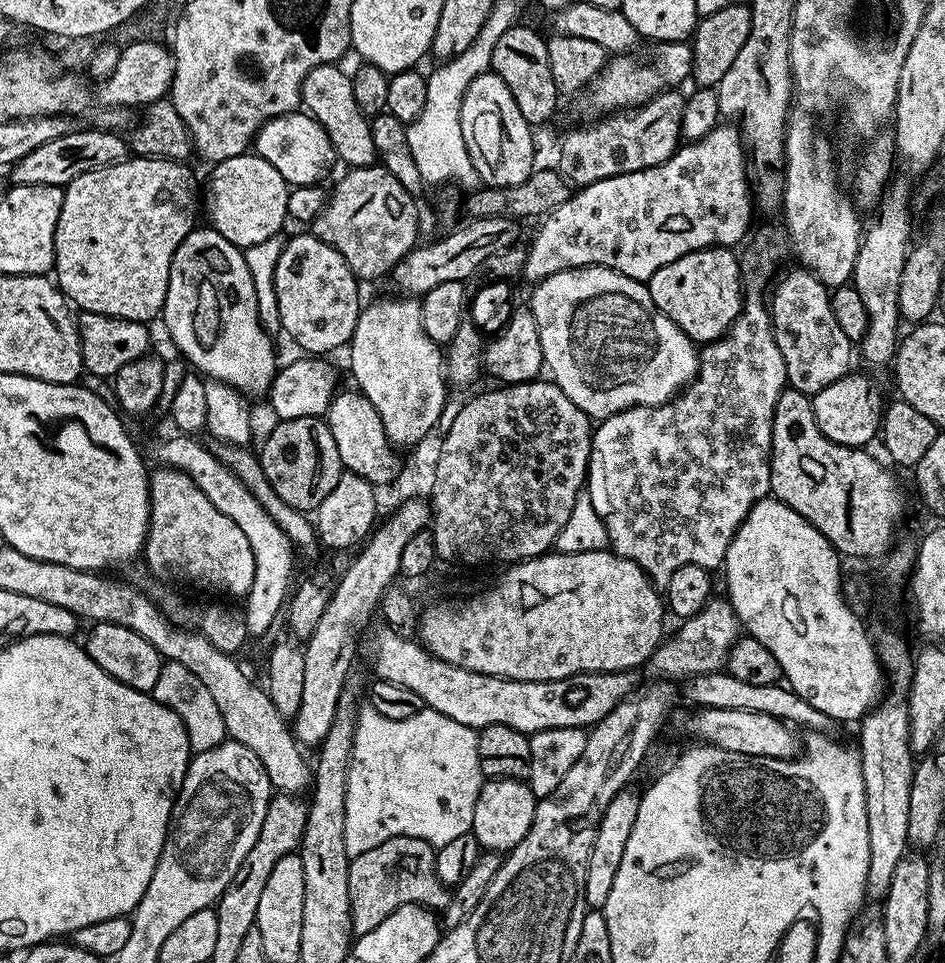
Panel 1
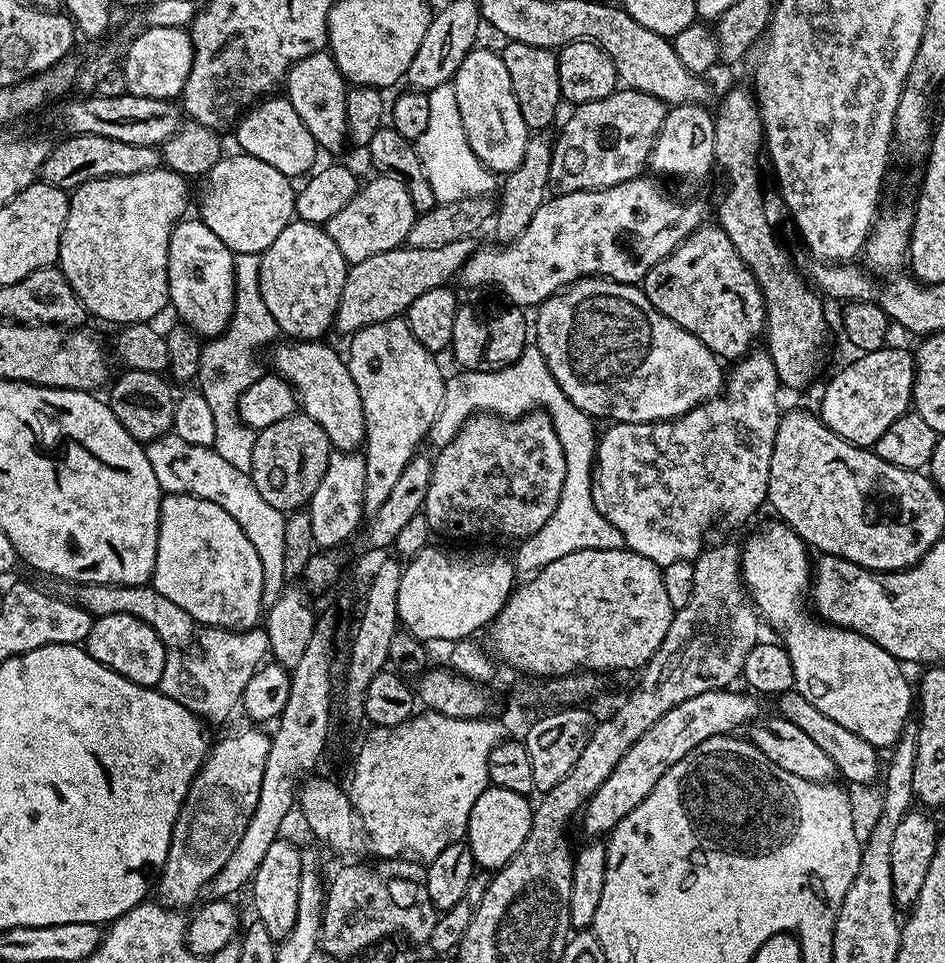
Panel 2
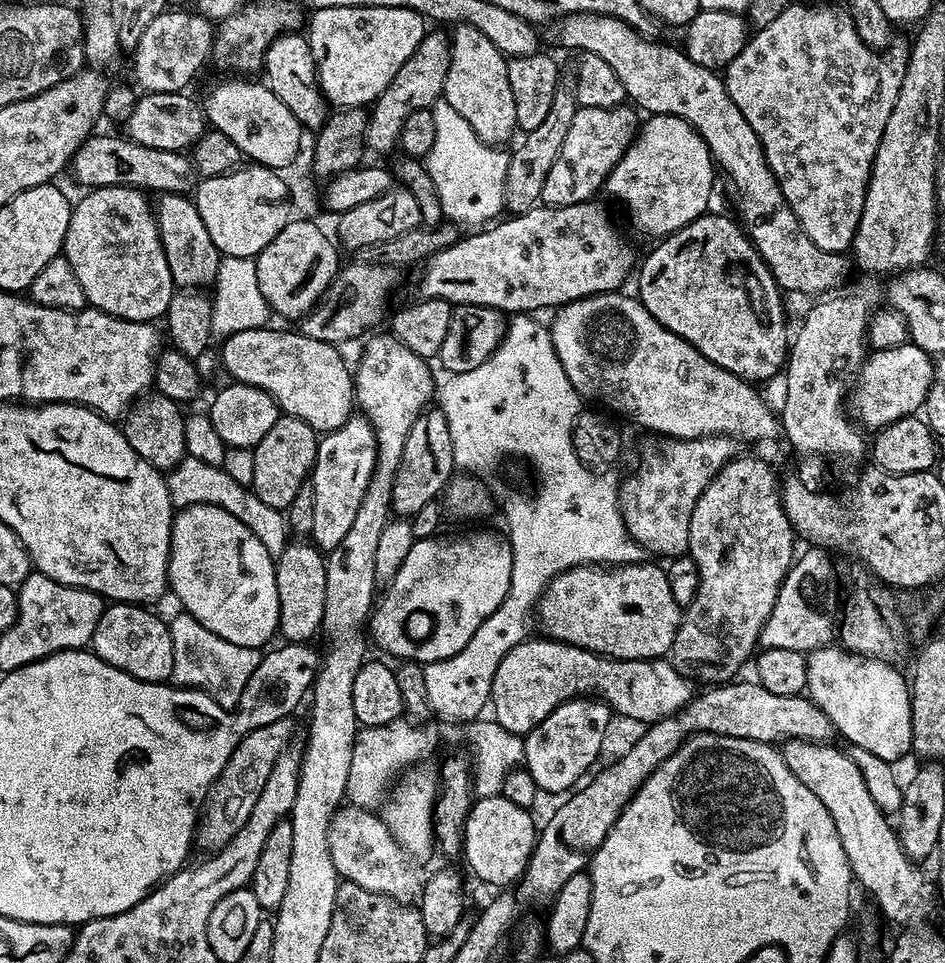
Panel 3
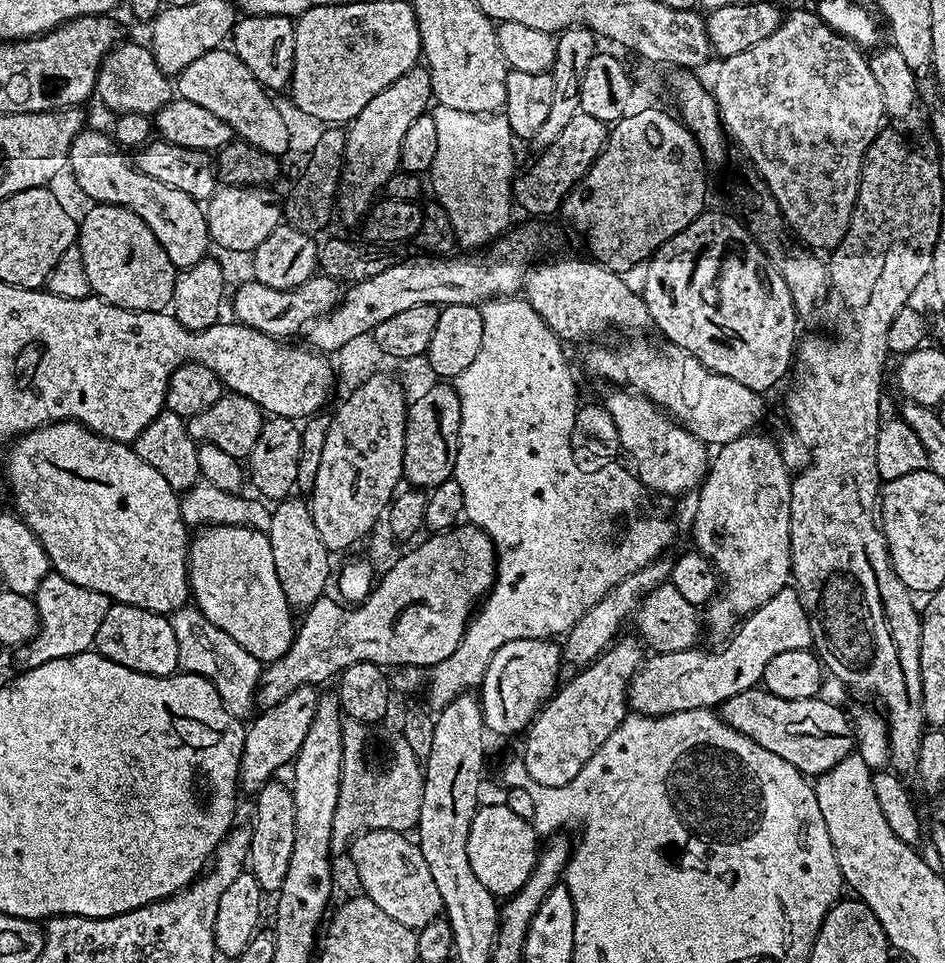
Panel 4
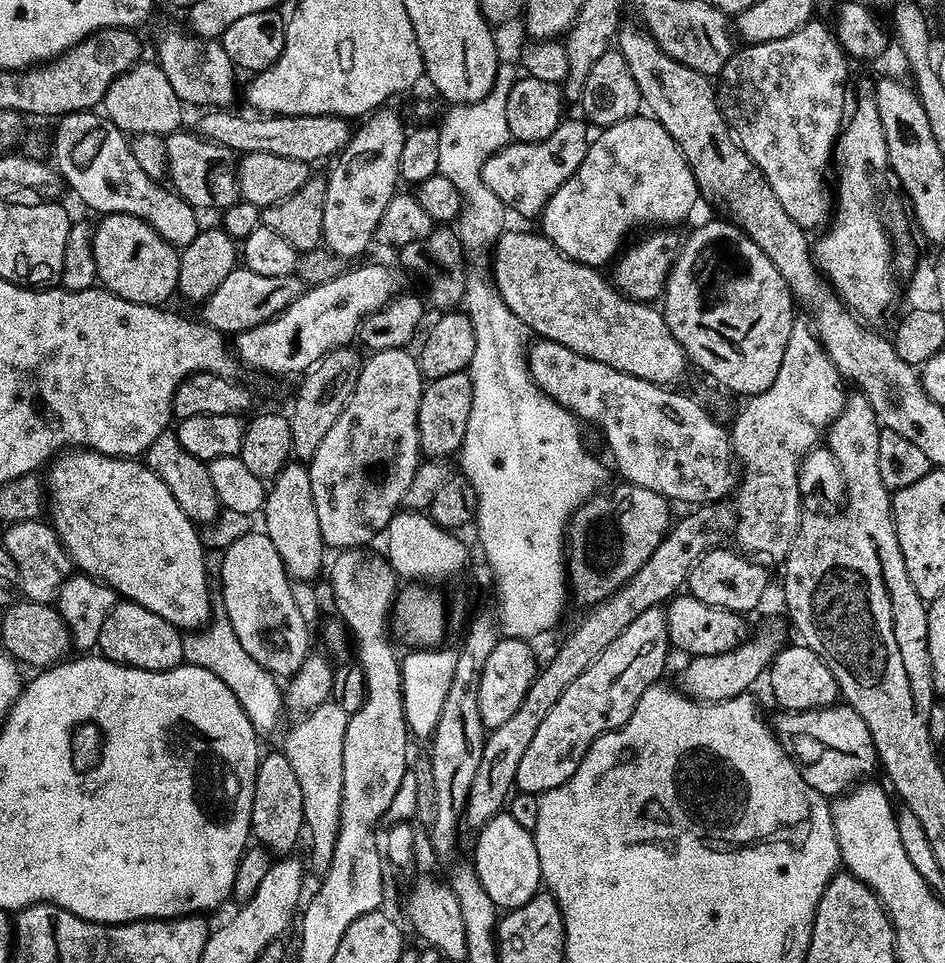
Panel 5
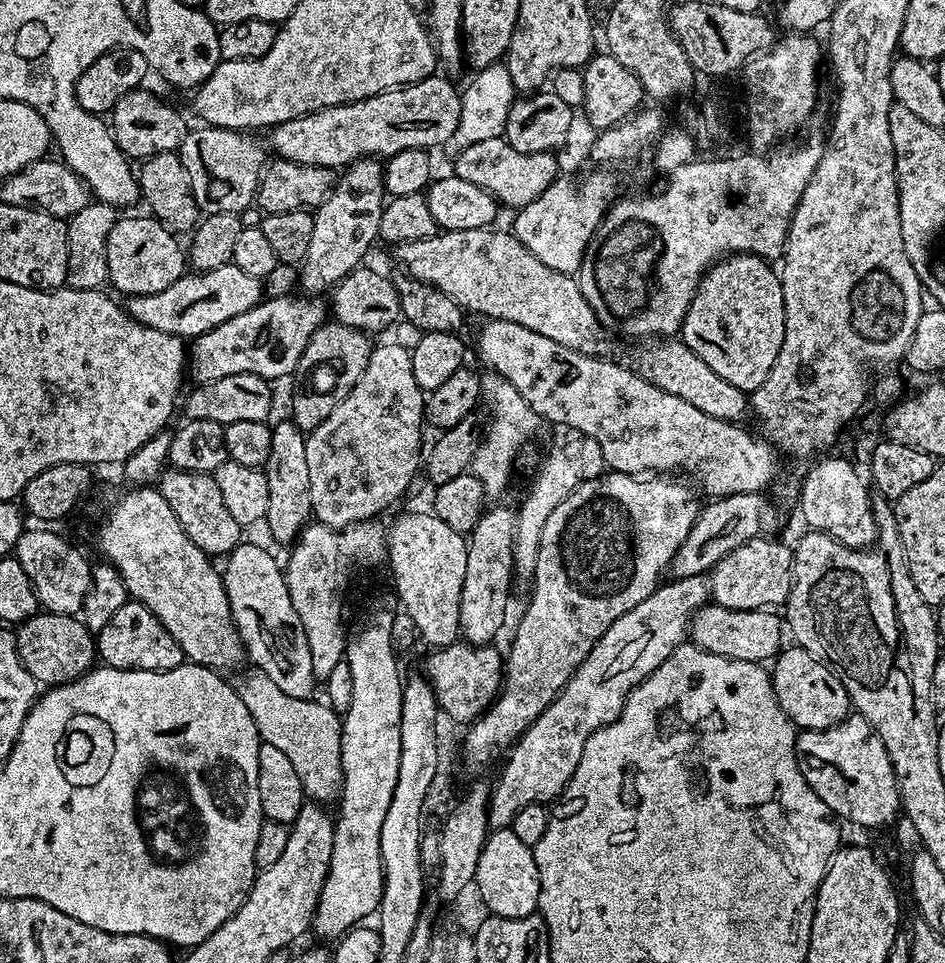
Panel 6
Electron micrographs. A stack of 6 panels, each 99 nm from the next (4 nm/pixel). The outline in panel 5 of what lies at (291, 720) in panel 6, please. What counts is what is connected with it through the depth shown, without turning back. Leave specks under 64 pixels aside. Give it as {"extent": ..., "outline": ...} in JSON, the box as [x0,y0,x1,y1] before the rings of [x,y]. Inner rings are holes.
{"extent":[183,604,349,879],"outline":[[[222,604],[213,607],[213,620],[207,628],[199,629],[184,636],[183,654],[185,663],[193,667],[210,670],[216,677],[222,678],[230,687],[234,700],[245,710],[248,722],[254,726],[259,737],[264,738],[274,731],[280,714],[284,712],[283,691],[279,681],[266,671],[243,649],[229,624],[228,611]],[[328,701],[301,717],[280,745],[288,763],[298,777],[302,789],[305,827],[310,834],[309,871],[323,879],[333,862],[334,847],[338,838],[341,816],[342,744],[345,741],[349,713],[337,703]]]}

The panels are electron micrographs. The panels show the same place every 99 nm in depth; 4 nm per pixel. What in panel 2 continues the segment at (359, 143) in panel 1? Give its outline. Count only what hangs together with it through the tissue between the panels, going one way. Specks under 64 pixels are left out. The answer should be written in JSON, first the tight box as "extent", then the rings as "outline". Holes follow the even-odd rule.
{"extent":[286,51,349,152],"outline":[[[331,51],[315,52],[302,58],[288,72],[286,81],[286,98],[290,106],[302,118],[302,126],[310,130],[317,149],[328,152],[340,152],[344,144],[349,143],[348,127],[346,126],[346,98],[349,85],[338,70],[336,60]]]}

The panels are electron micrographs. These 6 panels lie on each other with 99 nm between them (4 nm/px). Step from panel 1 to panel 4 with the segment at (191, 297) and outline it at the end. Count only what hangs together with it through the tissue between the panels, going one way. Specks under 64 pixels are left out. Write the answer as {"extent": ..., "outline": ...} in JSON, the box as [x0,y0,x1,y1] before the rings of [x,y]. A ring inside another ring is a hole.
{"extent":[68,130,210,270],"outline":[[[85,130],[76,135],[70,146],[68,168],[77,186],[89,196],[89,201],[117,204],[138,214],[138,218],[154,230],[154,238],[158,238],[166,250],[166,258],[170,258],[177,270],[192,267],[207,257],[210,252],[207,218],[198,201],[182,190],[166,186],[166,182],[150,178],[150,174],[142,174],[135,163],[123,155],[127,156],[107,131]]]}

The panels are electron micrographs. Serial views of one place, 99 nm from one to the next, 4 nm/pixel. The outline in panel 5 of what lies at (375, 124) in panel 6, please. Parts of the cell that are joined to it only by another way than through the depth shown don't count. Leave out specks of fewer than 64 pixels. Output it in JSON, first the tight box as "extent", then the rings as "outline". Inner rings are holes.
{"extent":[198,110,353,165],"outline":[[[232,110],[205,111],[198,132],[205,140],[221,144],[233,154],[278,154],[278,158],[294,158],[311,165],[312,160],[324,160],[327,156],[332,158],[343,152],[353,133],[353,129],[348,128],[349,121],[342,116],[239,116],[236,112],[228,111]]]}

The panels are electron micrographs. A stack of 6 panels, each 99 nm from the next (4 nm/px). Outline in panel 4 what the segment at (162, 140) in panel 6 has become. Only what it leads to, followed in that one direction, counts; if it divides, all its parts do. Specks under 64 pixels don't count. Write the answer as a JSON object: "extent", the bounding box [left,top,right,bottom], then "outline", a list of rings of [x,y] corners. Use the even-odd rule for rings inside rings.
{"extent":[95,42,174,117],"outline":[[[121,42],[106,54],[98,70],[95,95],[112,111],[112,114],[129,112],[151,117],[174,96],[173,81],[160,69],[147,47]]]}

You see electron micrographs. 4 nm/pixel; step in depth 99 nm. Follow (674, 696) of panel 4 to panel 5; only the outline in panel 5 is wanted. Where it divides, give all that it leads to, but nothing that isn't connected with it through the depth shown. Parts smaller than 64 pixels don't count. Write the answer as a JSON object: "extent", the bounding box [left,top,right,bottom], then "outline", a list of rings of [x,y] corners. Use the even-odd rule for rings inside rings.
{"extent":[678,628,785,702],"outline":[[[760,628],[749,635],[734,650],[726,650],[726,654],[710,654],[709,656],[693,656],[688,665],[680,672],[678,687],[685,696],[693,700],[711,702],[713,700],[729,700],[735,696],[745,695],[748,687],[756,679],[767,673],[768,665],[775,658],[785,643],[784,632],[780,628]]]}

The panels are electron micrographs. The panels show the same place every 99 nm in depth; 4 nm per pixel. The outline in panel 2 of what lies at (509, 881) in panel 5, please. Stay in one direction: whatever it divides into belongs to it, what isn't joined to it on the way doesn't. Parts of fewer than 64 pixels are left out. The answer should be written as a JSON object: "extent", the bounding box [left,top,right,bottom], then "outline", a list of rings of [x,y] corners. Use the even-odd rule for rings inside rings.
{"extent":[466,786,533,870],"outline":[[[489,786],[474,802],[474,810],[470,810],[468,835],[466,842],[474,854],[477,865],[484,870],[499,870],[506,867],[510,858],[518,854],[522,842],[532,829],[533,805],[528,796],[514,794],[514,790],[502,790]]]}

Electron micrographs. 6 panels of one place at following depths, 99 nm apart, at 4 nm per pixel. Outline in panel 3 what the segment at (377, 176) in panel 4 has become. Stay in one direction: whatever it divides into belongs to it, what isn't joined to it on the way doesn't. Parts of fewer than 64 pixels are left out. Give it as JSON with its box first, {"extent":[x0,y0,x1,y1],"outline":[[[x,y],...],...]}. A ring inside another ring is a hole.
{"extent":[364,31,452,153],"outline":[[[425,31],[418,50],[414,54],[410,54],[410,58],[406,58],[402,70],[398,70],[398,74],[394,74],[390,86],[386,86],[384,93],[371,105],[368,129],[364,139],[369,153],[388,151],[391,153],[397,147],[402,124],[406,122],[406,118],[410,118],[410,114],[414,114],[414,110],[431,108],[437,100],[443,97],[446,70],[450,70],[451,49],[452,42],[447,31]]]}

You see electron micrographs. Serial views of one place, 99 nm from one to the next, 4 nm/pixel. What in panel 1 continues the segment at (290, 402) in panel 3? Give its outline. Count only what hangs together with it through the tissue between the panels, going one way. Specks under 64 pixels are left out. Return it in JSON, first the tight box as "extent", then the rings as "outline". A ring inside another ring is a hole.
{"extent":[326,390,402,485],"outline":[[[359,390],[337,391],[326,417],[330,434],[334,434],[334,446],[338,446],[338,458],[347,471],[366,478],[372,485],[392,484],[401,475],[402,465],[397,449],[386,438],[386,430],[378,418],[378,410],[370,406]]]}

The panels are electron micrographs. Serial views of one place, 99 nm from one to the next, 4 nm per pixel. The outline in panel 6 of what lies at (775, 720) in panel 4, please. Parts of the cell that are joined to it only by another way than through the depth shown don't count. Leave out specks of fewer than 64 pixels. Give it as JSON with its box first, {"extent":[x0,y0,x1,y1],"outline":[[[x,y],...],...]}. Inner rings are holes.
{"extent":[796,714,902,828],"outline":[[[849,714],[845,720],[830,726],[826,730],[804,730],[796,738],[796,760],[804,772],[809,786],[826,802],[833,817],[841,821],[849,820],[860,828],[884,828],[893,823],[902,812],[900,806],[900,791],[896,785],[894,766],[890,762],[890,754],[878,738],[878,734],[859,714]]]}

